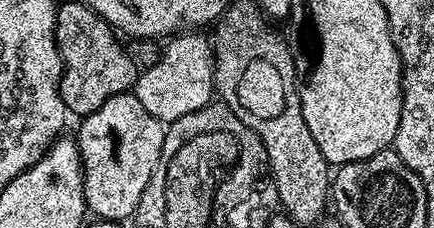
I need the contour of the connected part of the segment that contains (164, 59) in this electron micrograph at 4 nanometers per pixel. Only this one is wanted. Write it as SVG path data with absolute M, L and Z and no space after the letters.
M185 31L173 36L163 46L158 63L137 76L134 86L136 98L146 111L150 111L150 115L154 115L154 119L171 123L182 119L182 115L190 115L190 111L198 108L196 89L213 88L216 59L212 56L211 40L200 33L203 32Z

